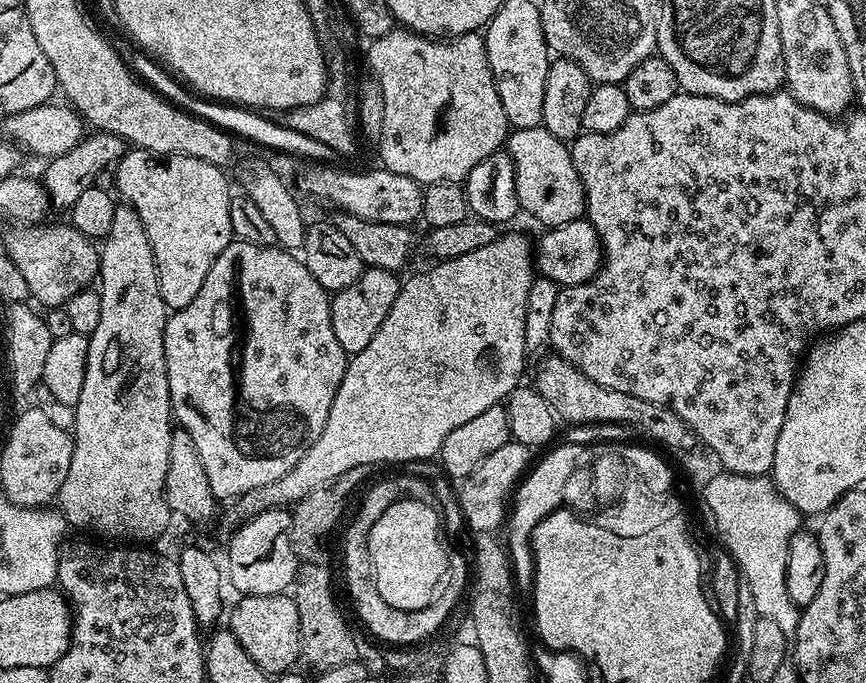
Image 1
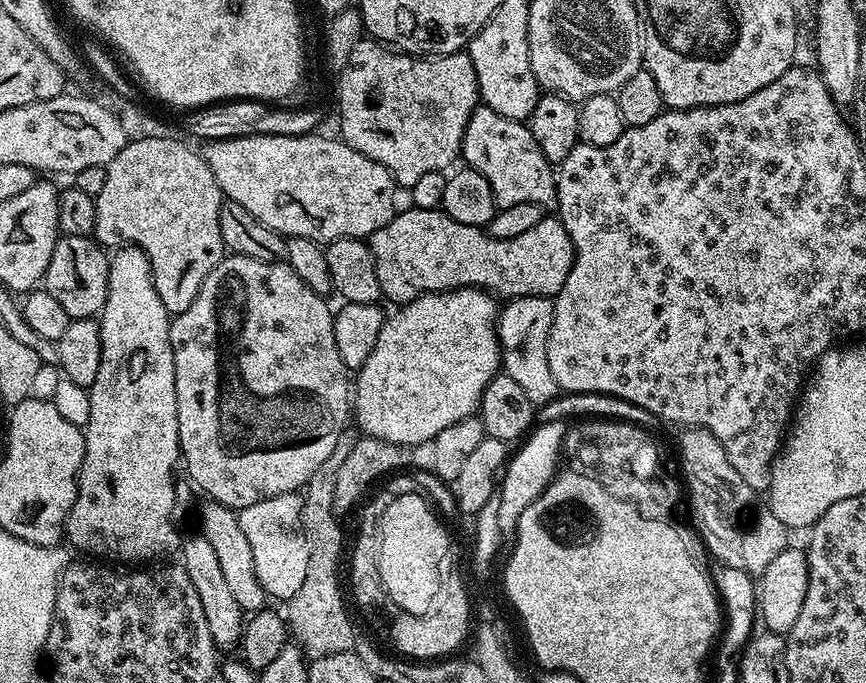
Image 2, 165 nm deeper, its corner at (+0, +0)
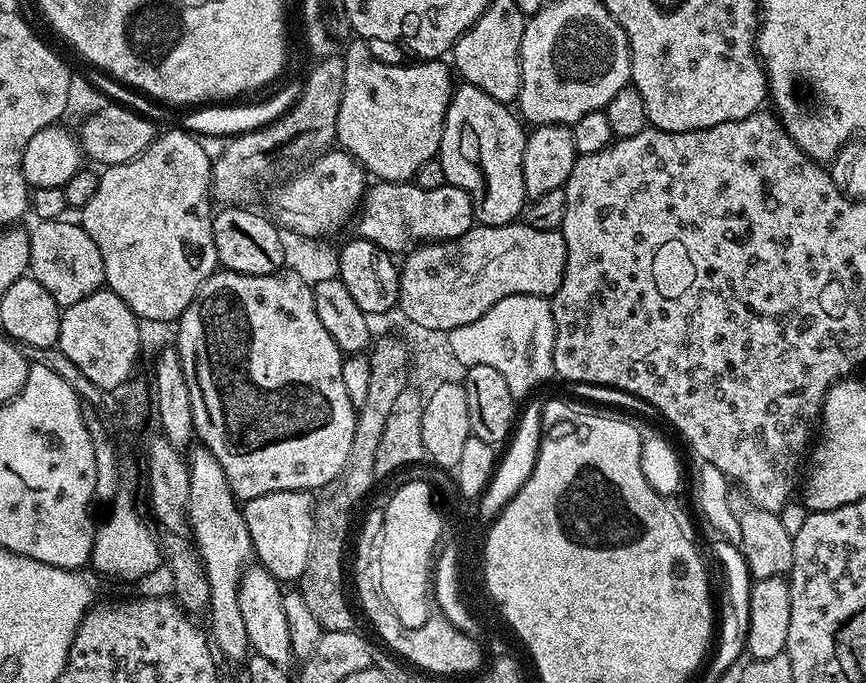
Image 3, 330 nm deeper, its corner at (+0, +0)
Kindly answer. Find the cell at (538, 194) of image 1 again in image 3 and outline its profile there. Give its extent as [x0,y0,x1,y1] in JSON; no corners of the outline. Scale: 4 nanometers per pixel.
[438,83,527,228]

